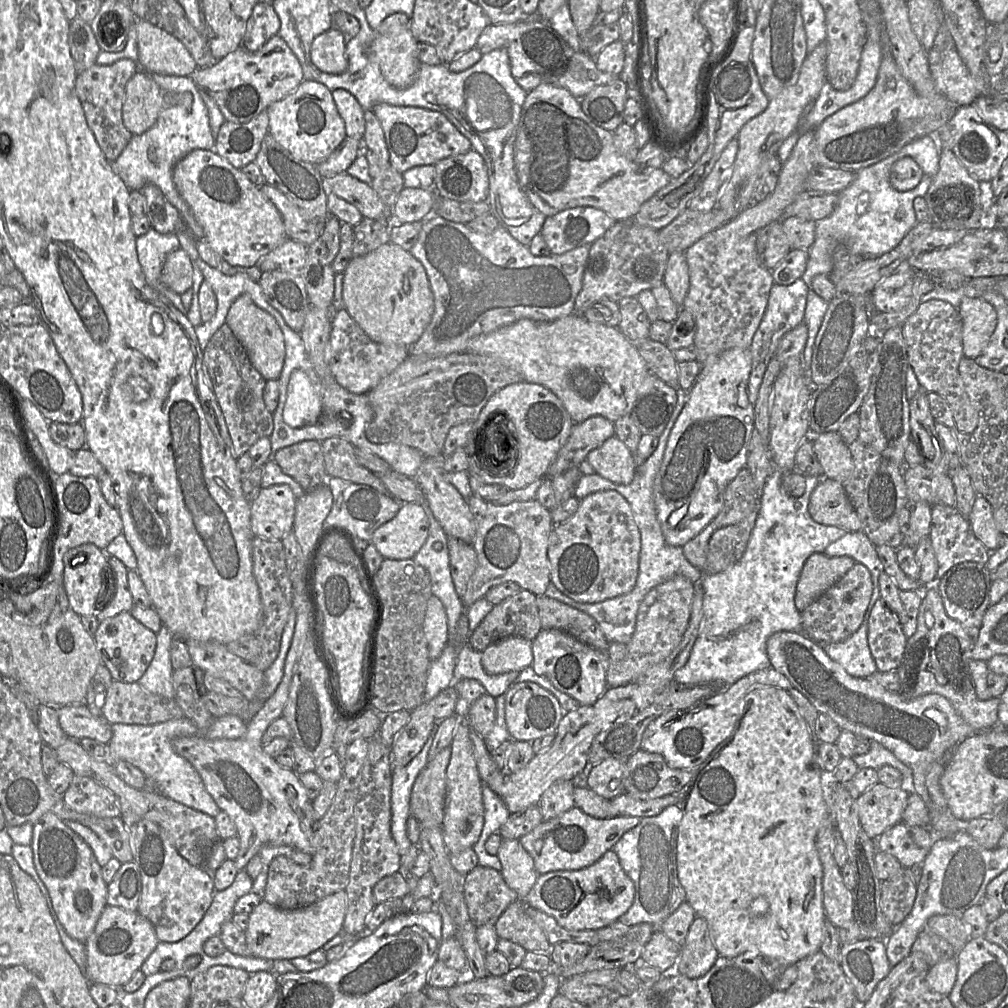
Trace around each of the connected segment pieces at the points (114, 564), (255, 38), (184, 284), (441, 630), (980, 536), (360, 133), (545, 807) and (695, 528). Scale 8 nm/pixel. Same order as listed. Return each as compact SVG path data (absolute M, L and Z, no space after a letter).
M108 556L108 564L114 569L116 595L105 609L94 614L99 623L121 612L129 612L134 606L133 598L129 590L127 567L115 556Z
M259 2L247 21L242 46L249 52L256 52L273 36L278 35L280 19L271 3Z
M184 249L170 252L163 264L160 281L170 290L181 295L193 286L193 265Z
M435 595L428 600L423 630L428 643L429 658L433 661L441 655L449 642L446 610L441 600Z
M976 495L971 513L967 517L977 539L989 550L996 550L1003 536L998 530L990 503L981 495Z
M344 89L333 90L332 96L338 112L344 121L346 136L363 140L365 132L365 111L358 100L354 95Z
M559 780L544 791L538 803L544 821L556 818L574 806L574 788L571 780Z
M732 348L711 356L688 391L688 401L670 432L661 466L653 483L653 501L665 542L683 547L720 512L727 485L746 466L748 446L754 429L754 405L749 400L750 349Z

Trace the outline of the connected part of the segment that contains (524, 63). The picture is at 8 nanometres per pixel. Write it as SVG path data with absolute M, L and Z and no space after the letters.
M543 19L522 20L511 24L490 24L480 34L476 46L482 54L504 48L510 59L511 74L528 93L542 83L568 90L581 100L594 87L613 82L619 76L597 68L595 58L585 51L576 51Z

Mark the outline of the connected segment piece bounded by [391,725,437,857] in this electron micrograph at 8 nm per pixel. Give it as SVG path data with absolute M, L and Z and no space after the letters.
M437 725L422 750L407 765L393 766L391 786L391 834L400 857L408 851L412 843L407 836L406 822L411 815L410 795L412 786L420 771L428 762L428 753L437 732Z

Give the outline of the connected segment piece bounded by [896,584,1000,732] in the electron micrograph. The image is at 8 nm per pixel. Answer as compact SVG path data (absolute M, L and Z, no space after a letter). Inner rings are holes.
M926 586L919 607L916 632L907 639L903 659L896 669L900 679L899 693L906 699L926 694L938 694L945 697L960 717L974 729L982 732L999 725L999 698L980 700L975 691L970 673L970 653L974 640L962 625L949 617L936 586Z

